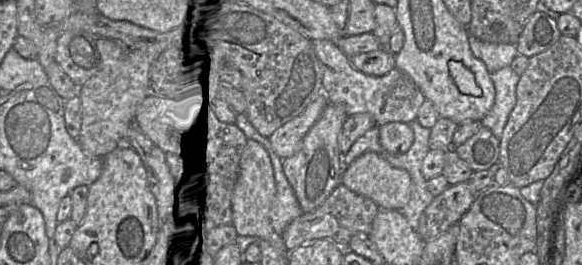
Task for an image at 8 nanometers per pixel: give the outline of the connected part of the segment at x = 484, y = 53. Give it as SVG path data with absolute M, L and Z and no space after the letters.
M469 34L468 42L473 55L483 61L489 73L510 66L519 55L516 44L484 42Z

